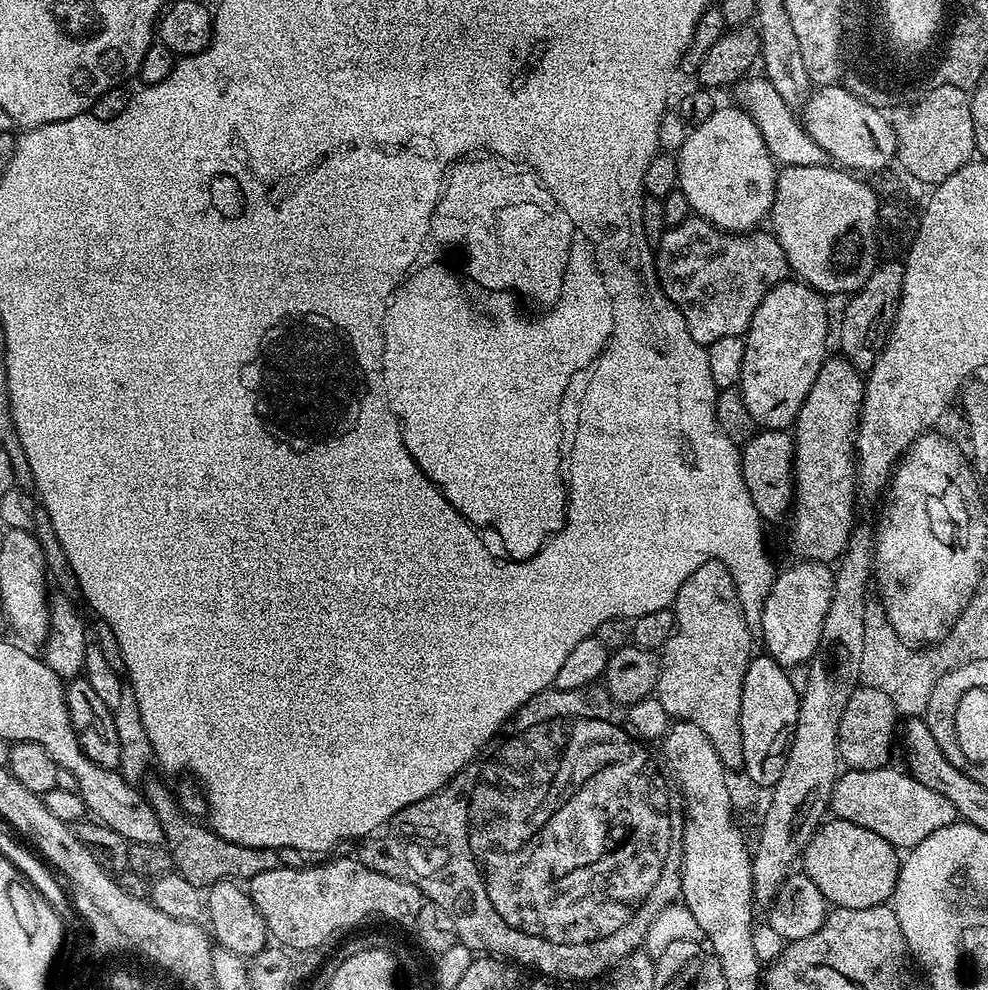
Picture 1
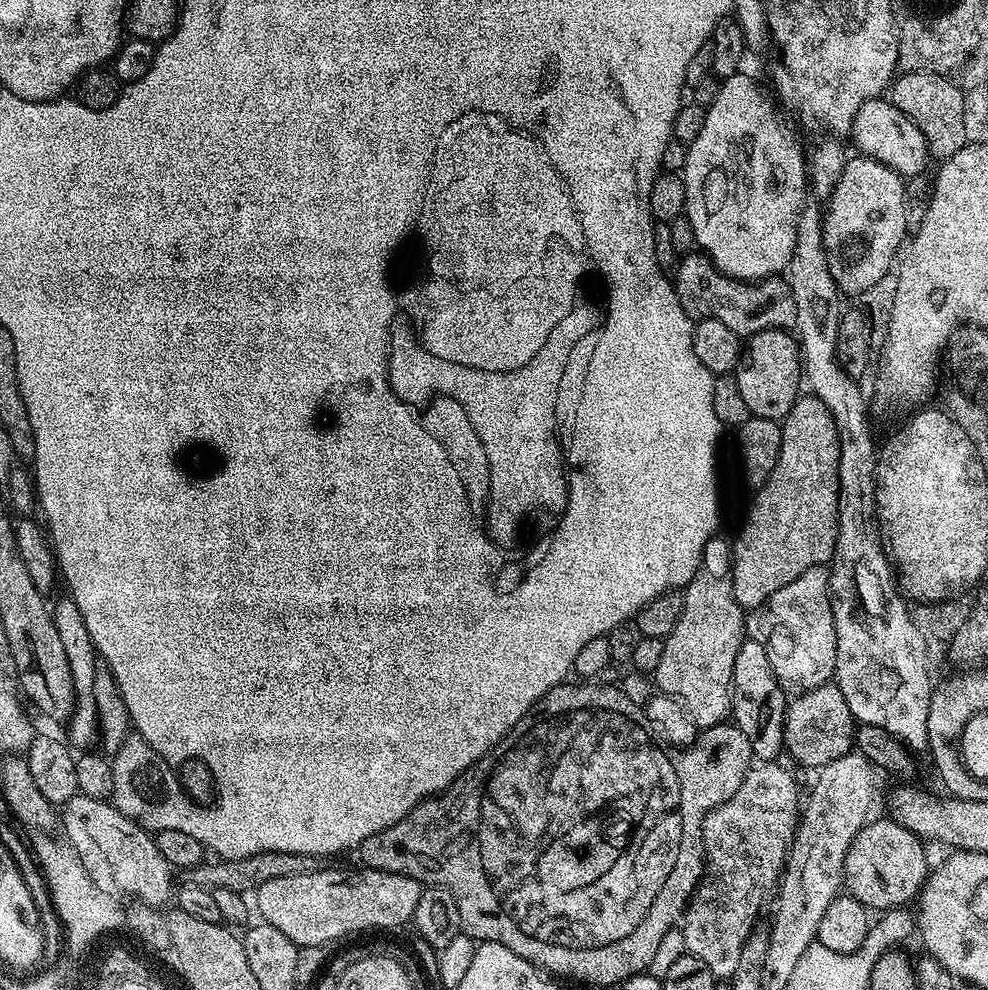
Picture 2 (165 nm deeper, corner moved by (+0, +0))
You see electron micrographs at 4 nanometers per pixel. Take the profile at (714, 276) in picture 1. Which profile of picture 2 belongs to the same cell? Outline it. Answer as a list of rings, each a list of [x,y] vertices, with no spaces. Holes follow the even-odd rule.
[[[689,254],[677,263],[674,271],[676,293],[682,302],[682,310],[693,321],[717,320],[730,326],[741,338],[753,336],[767,328],[795,329],[798,318],[797,303],[787,279],[769,278],[749,282],[735,280],[712,265],[704,254]]]

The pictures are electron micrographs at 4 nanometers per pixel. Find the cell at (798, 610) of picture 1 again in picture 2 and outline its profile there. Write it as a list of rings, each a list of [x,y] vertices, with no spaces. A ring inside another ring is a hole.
[[[811,568],[794,582],[782,586],[767,602],[768,633],[762,636],[766,658],[788,694],[814,690],[833,679],[835,670],[835,626],[831,612],[831,590],[828,588],[829,569]]]

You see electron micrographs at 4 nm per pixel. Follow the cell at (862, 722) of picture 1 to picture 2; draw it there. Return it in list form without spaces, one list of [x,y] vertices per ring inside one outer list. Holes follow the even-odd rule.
[[[829,682],[812,691],[803,692],[797,695],[785,707],[783,740],[787,755],[791,755],[798,763],[819,770],[832,761],[844,757],[846,753],[853,749],[855,741],[856,721],[849,712],[848,704],[842,696],[840,688],[834,683]]]

